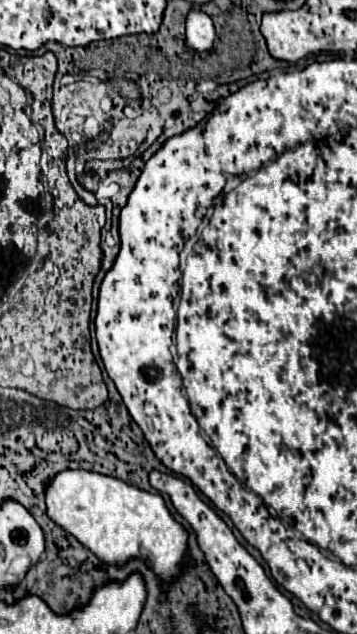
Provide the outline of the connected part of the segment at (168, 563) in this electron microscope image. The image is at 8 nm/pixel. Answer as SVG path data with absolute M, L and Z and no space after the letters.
M66 469L44 485L44 497L48 517L66 533L74 535L100 561L114 565L142 557L164 581L180 573L182 561L186 559L188 535L166 509L162 495L152 495L102 473Z

